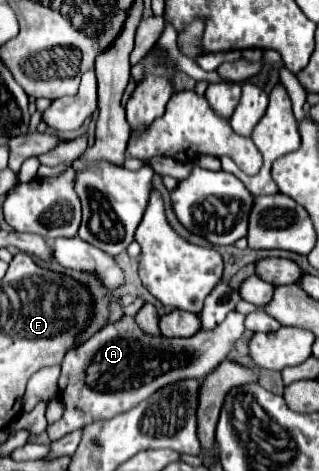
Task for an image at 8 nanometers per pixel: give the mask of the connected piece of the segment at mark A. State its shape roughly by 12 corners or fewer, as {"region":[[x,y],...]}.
{"region":[[231,311],[187,339],[127,315],[71,349],[49,441],[201,379],[245,333]]}

